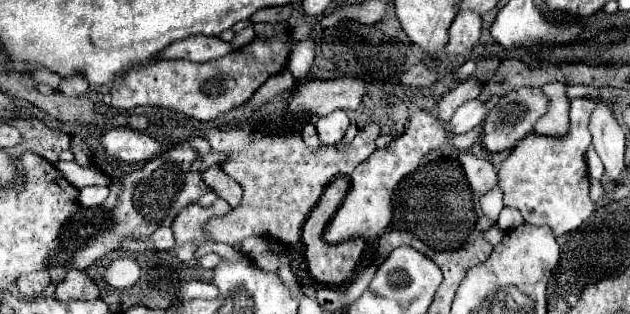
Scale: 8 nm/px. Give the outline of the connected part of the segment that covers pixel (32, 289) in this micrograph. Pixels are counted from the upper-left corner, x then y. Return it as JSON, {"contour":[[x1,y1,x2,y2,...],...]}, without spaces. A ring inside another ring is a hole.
{"contour":[[40,269,40,271,34,271,34,273,26,273,26,275,20,275,16,279,16,287,20,291,22,297,38,297,40,293,44,293,44,289,48,287,50,283,50,275,48,275,48,269]]}

